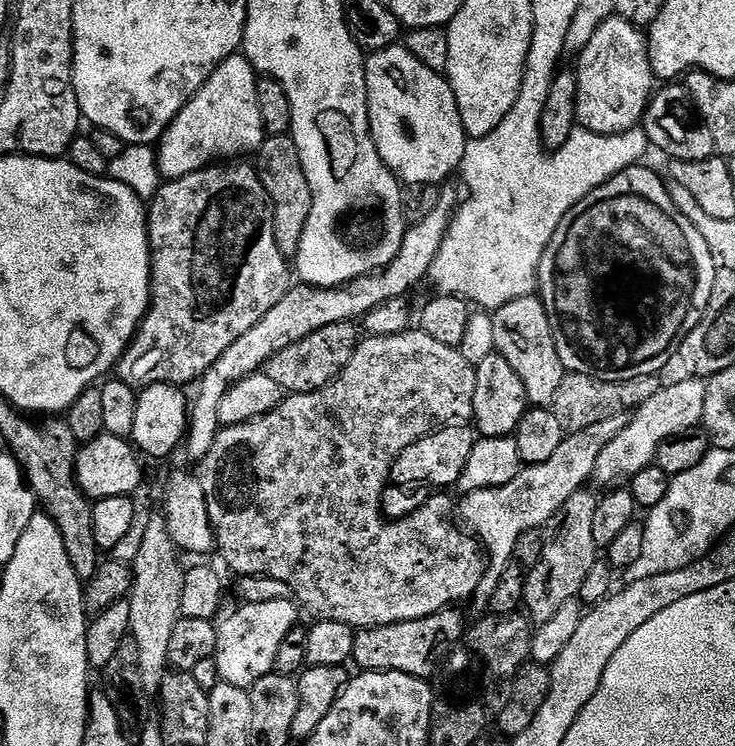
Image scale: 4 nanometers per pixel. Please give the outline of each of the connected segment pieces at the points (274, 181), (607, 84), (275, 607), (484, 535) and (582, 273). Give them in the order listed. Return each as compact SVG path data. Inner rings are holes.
M291 135L268 136L255 153L254 164L270 197L274 238L278 242L278 250L285 258L295 257L302 242L302 234L306 230L306 222L310 218L312 191L306 182L306 174L300 165L300 155Z
M613 18L602 22L598 30L594 30L594 38L585 46L583 52L579 53L580 65L574 68L576 73L576 119L579 127L589 128L589 133L597 136L616 136L620 132L628 132L637 127L643 121L644 110L648 101L654 95L654 77L652 68L648 65L648 45L634 41L642 36L641 29L628 20Z
M274 599L241 605L235 613L227 615L217 627L215 660L219 679L248 690L258 678L273 671L278 647L299 623L297 609L292 600Z
M617 418L598 422L581 432L565 435L558 450L554 450L553 456L546 458L544 464L521 467L514 482L506 482L506 486L490 490L474 490L461 499L464 500L461 504L459 501L459 519L465 520L463 523L475 533L487 555L492 555L496 566L503 566L513 559L512 551L514 546L518 546L518 538L522 538L522 534L535 528L543 529L566 502L566 498L570 498L587 485L584 483L593 477L598 454L602 454L606 442L610 442L610 438L621 432L624 426L625 421Z
M637 166L622 170L616 176L610 177L602 186L598 186L590 194L586 194L568 213L562 218L558 230L550 238L546 250L540 259L540 274L538 277L538 295L544 302L544 309L550 318L550 326L554 334L554 342L558 350L558 358L562 358L565 369L568 372L577 372L593 376L595 380L605 380L606 382L622 382L628 380L628 340L642 340L642 324L654 324L650 344L648 338L642 342L640 352L638 352L638 368L630 370L630 378L642 378L643 376L655 376L663 373L663 368L668 363L673 363L674 357L680 351L682 343L689 334L698 326L698 322L704 317L704 311L708 309L710 294L714 290L714 258L710 254L710 246L706 246L706 238L698 234L698 230L685 216L680 213L678 206L674 206L672 195L659 176L651 172L645 166Z

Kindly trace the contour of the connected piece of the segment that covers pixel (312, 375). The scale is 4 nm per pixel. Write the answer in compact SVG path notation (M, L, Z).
M343 320L330 326L322 326L322 330L314 330L306 338L286 346L286 350L275 352L266 365L266 371L274 382L278 382L281 393L316 392L326 386L354 358L358 335L357 325Z

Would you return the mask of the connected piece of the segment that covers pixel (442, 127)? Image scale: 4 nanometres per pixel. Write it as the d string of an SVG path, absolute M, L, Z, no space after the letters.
M399 43L391 44L381 52L371 53L364 69L368 87L368 128L372 131L372 141L382 162L405 185L443 185L447 181L444 179L459 169L466 143L454 90L447 79L441 73L422 66L422 62L418 62L418 58L414 58L414 54L407 52Z

